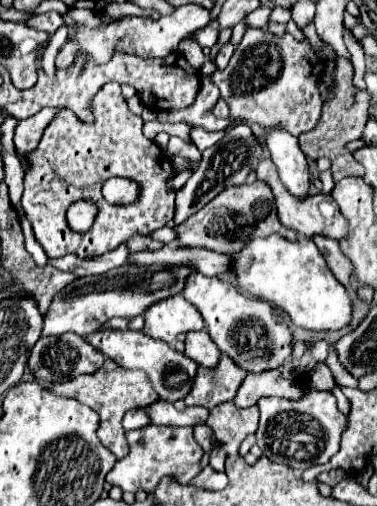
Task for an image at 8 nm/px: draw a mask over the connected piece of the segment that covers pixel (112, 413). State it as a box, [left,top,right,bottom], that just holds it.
[51,359,159,459]

